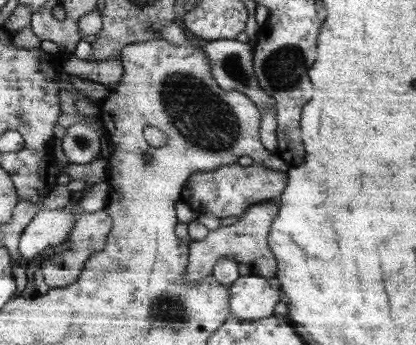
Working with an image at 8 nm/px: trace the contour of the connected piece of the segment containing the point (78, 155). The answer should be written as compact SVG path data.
M81 123L69 127L67 135L63 137L63 153L69 157L71 163L77 165L93 163L95 157L101 155L101 149L103 137L99 137L95 129Z

